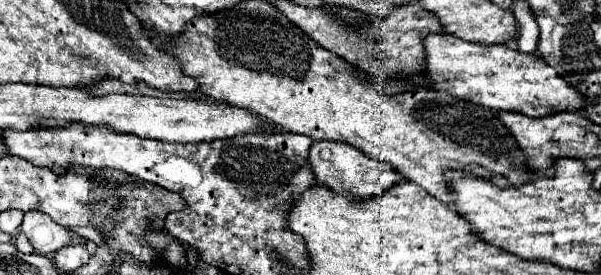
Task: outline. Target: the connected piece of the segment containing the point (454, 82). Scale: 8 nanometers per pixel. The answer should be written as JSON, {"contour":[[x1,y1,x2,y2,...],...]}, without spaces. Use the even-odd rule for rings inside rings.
{"contour":[[431,34,427,38,427,68,431,68,431,78,435,78,435,86,431,88,447,90,453,96,493,110,521,112,531,118,541,118,567,110,579,112,585,104,585,96,567,84,565,78,541,56,527,56,505,44,483,46,463,42,453,34]]}

